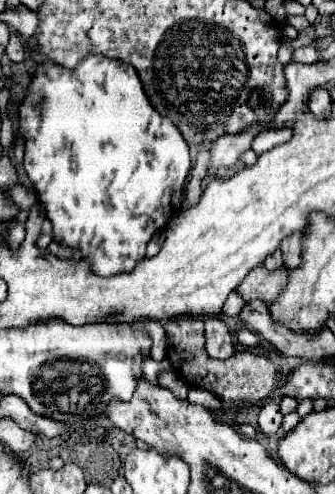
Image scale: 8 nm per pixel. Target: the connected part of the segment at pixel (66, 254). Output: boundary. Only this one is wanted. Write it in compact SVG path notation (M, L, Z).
M51 243L51 245L47 247L47 251L53 253L55 257L59 257L59 259L81 259L81 253L79 253L79 251L61 247L61 245L57 245L57 243Z

